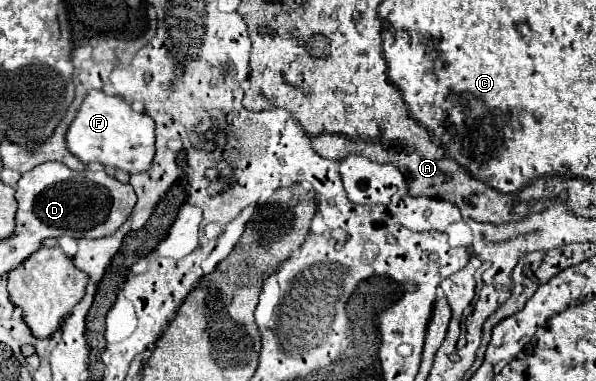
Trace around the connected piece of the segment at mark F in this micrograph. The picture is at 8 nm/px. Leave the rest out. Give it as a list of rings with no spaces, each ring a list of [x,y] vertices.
[[[89,90],[77,116],[65,132],[67,150],[81,162],[99,162],[103,166],[113,166],[129,174],[145,172],[151,166],[155,154],[155,122],[147,114],[135,112],[123,98],[107,96],[101,90]]]

